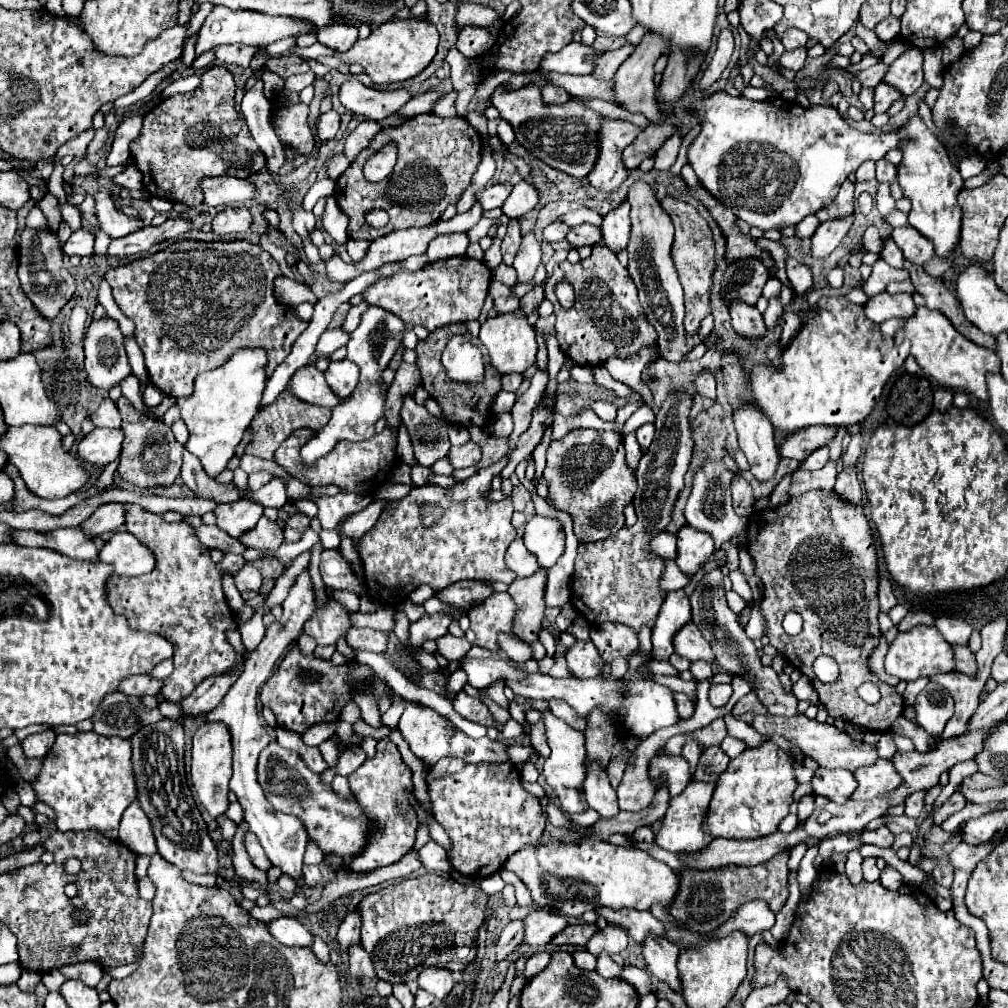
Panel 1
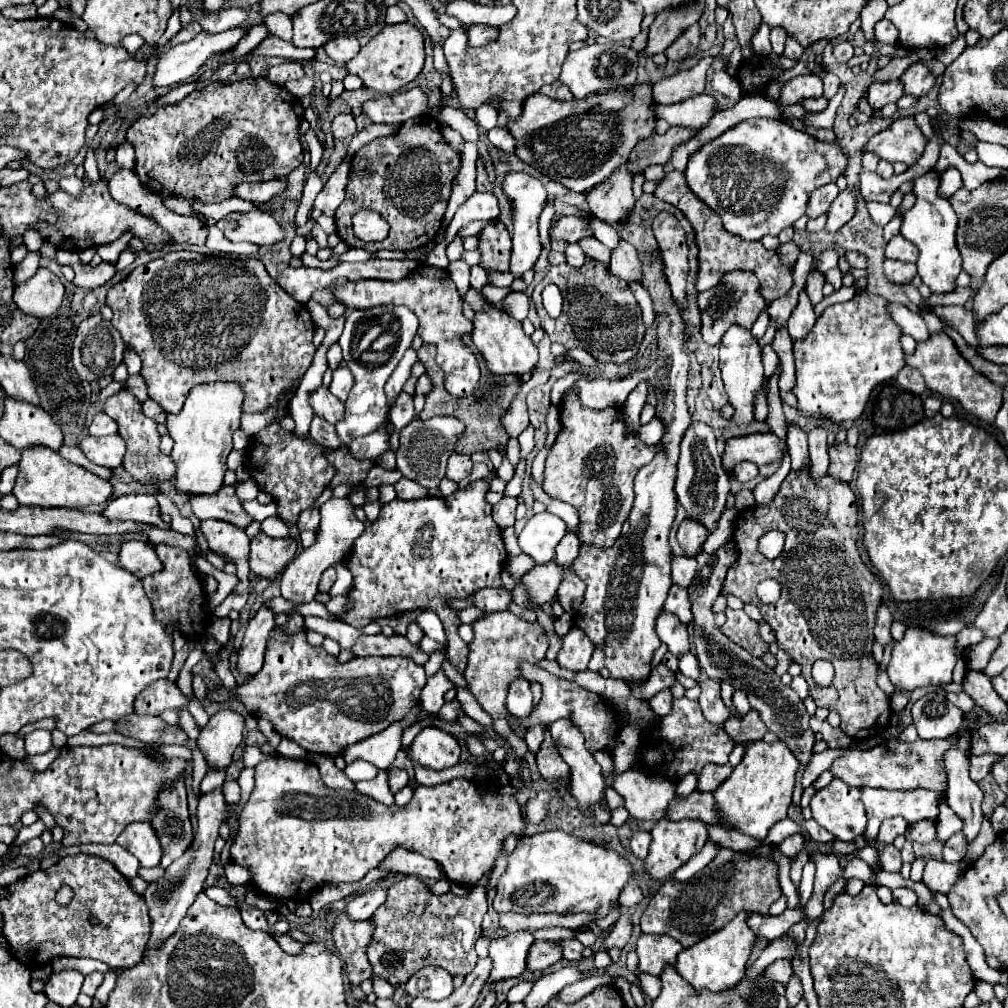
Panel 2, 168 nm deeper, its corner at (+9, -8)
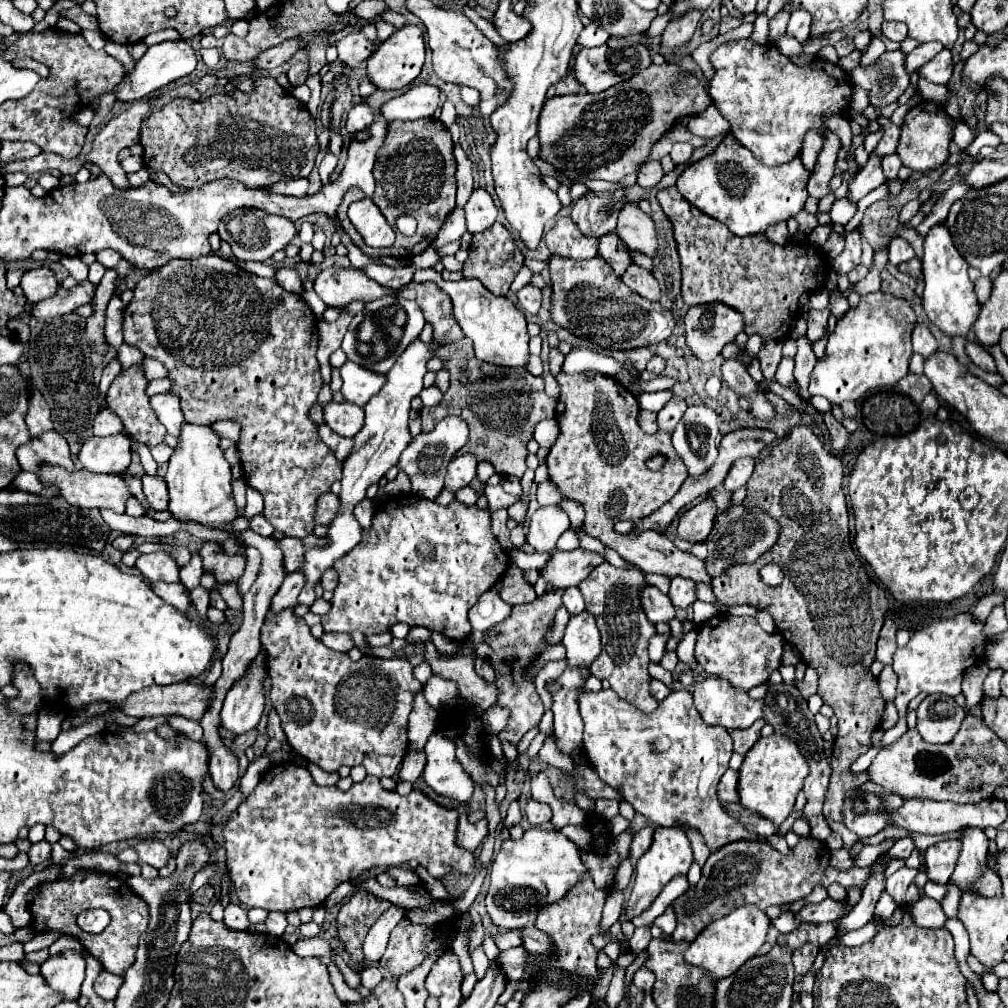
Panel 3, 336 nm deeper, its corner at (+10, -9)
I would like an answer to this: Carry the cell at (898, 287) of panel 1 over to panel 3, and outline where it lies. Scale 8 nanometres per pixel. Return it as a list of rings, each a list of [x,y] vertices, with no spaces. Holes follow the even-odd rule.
[[[981,276],[975,281],[975,295],[979,299],[979,303],[985,303],[991,293],[993,280],[990,277]]]

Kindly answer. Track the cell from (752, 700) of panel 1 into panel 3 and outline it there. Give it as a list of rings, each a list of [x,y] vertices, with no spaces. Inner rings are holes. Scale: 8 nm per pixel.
[[[759,719],[759,723],[753,723],[751,727],[747,727],[747,731],[729,731],[731,737],[733,737],[733,741],[735,741],[733,749],[737,753],[745,755],[755,745],[755,741],[761,737],[761,727],[763,725],[765,725],[765,721]]]

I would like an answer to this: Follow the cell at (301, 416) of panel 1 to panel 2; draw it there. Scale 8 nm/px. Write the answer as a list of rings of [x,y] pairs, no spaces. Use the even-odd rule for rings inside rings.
[[[314,416],[312,426],[310,426],[310,436],[318,444],[322,444],[330,450],[338,450],[342,446],[340,438],[336,438],[336,426],[328,426],[328,422],[324,422],[324,418],[320,418],[320,416]]]

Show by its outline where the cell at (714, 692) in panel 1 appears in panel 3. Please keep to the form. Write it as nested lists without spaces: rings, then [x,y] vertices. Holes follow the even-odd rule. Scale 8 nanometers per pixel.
[[[707,677],[701,683],[695,683],[693,687],[693,699],[695,699],[695,707],[701,715],[701,719],[707,725],[721,725],[725,729],[747,729],[751,727],[757,719],[763,717],[761,711],[761,701],[751,699],[745,691],[739,691],[735,687],[731,687],[731,683],[727,683],[725,679],[715,679],[715,677]]]

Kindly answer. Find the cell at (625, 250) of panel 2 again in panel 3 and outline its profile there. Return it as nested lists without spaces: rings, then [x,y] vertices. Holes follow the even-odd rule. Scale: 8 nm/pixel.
[[[631,263],[627,267],[627,271],[623,273],[621,279],[623,279],[623,283],[629,289],[633,289],[635,293],[639,293],[641,297],[645,297],[649,301],[659,301],[661,291],[659,291],[659,285],[657,285],[657,281],[655,281],[655,277],[653,277],[651,271],[639,267],[637,263]]]

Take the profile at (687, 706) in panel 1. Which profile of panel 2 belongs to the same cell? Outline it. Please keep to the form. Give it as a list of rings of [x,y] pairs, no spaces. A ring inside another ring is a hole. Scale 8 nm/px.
[[[668,688],[660,690],[660,692],[650,700],[650,706],[652,706],[654,714],[658,714],[658,716],[668,714],[668,712],[672,710],[672,694],[670,694],[670,690],[668,690]]]

